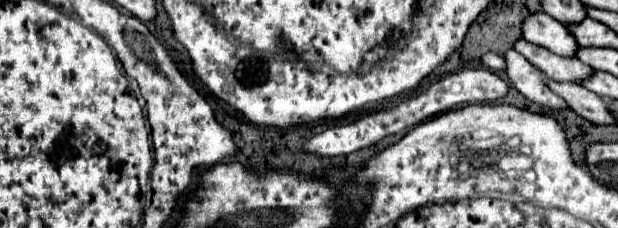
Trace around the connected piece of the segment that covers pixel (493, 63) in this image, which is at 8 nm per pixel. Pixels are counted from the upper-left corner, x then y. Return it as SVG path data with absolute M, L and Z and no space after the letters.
M495 53L483 55L481 61L486 68L491 69L492 71L504 70L506 68L504 57Z

